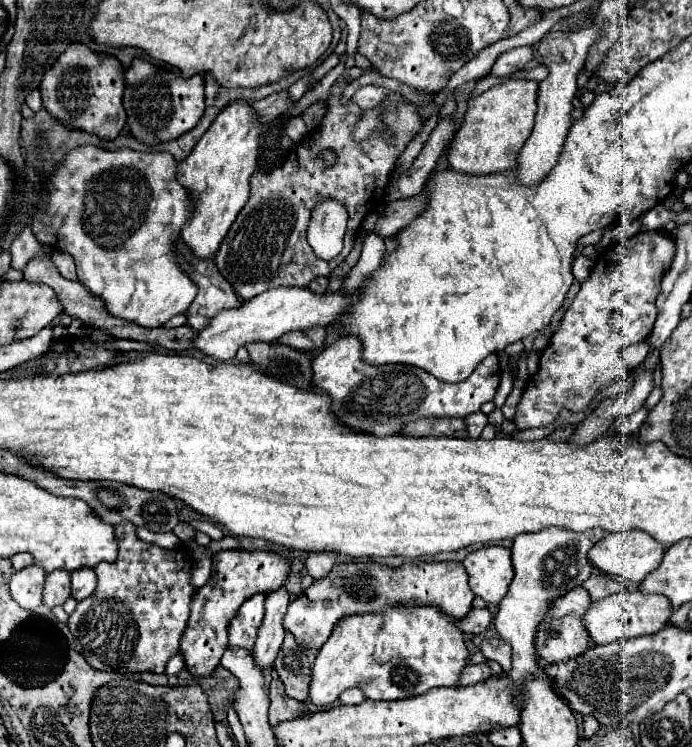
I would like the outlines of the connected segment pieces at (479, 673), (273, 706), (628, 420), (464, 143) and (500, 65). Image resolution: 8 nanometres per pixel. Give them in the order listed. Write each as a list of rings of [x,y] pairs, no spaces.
[[[480,663],[480,665],[466,665],[458,677],[458,683],[456,687],[466,687],[466,685],[476,685],[480,681],[486,681],[490,677],[490,669],[486,663]]]
[[[273,679],[269,686],[269,696],[270,696],[270,725],[276,727],[284,721],[292,721],[296,717],[302,717],[306,715],[306,710],[304,712],[305,706],[302,707],[300,701],[294,701],[294,699],[286,697],[284,693],[284,687],[279,679]]]
[[[646,407],[644,409],[638,409],[636,413],[632,413],[632,417],[622,417],[622,421],[614,425],[614,429],[620,431],[620,433],[638,433],[640,427],[642,427],[642,423],[646,421],[648,413],[650,411]]]
[[[504,79],[468,105],[468,117],[456,133],[456,145],[448,153],[448,163],[454,171],[468,175],[490,175],[514,165],[514,159],[534,129],[534,115],[538,109],[540,83],[532,79]]]
[[[516,47],[512,51],[498,55],[498,59],[494,61],[494,65],[490,69],[490,75],[492,77],[506,77],[510,73],[522,71],[530,59],[532,59],[532,47]]]

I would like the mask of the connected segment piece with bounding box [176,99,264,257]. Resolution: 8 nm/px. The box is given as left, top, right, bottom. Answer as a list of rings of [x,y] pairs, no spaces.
[[[232,101],[212,121],[208,131],[194,145],[190,155],[180,161],[176,179],[196,197],[194,217],[184,225],[182,239],[198,257],[214,257],[220,241],[228,233],[232,221],[250,197],[250,177],[258,165],[260,133],[264,123],[248,101]]]

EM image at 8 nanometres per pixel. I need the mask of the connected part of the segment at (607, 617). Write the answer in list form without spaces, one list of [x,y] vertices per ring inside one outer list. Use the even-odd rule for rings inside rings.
[[[620,591],[604,601],[594,601],[584,615],[584,625],[596,645],[608,645],[622,639],[632,639],[638,635],[652,635],[660,631],[670,619],[670,601],[662,595],[642,595],[638,591]]]

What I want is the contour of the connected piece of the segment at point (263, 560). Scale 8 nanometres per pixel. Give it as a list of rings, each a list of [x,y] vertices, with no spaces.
[[[230,549],[212,557],[212,575],[204,587],[200,587],[190,603],[190,619],[180,641],[186,667],[196,675],[212,673],[228,645],[228,621],[236,615],[236,609],[254,593],[270,593],[280,589],[290,575],[290,561],[274,551],[244,551]]]

